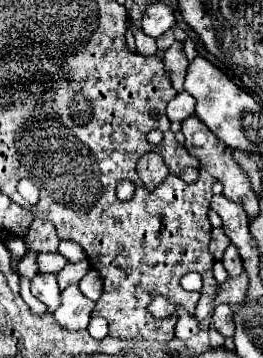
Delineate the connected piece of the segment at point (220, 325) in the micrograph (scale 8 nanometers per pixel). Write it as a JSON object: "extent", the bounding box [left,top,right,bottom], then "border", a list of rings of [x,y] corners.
{"extent":[211,304,233,338],"border":[[[221,304],[215,308],[213,316],[211,316],[211,324],[213,328],[225,336],[225,338],[231,338],[233,336],[233,320],[231,320],[231,308],[227,304]]]}

